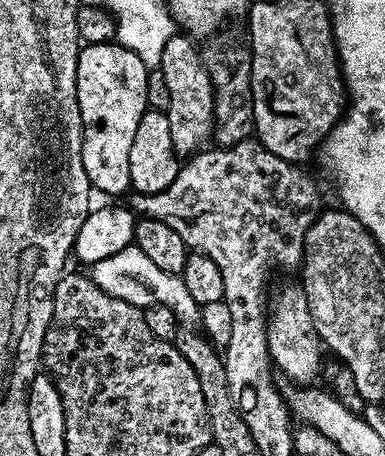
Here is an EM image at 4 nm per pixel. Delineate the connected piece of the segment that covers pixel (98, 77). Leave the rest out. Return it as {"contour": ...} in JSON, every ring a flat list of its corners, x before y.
{"contour":[[110,43,108,45,85,45,77,54,77,98,79,99,79,111,81,112,81,154,83,155,83,171,87,171,87,179,94,190,101,193,121,193,130,188,129,163,131,161,131,142,135,139,135,127,139,127,139,119,146,111,147,79,149,70,146,69,143,59,135,55,135,51,124,49,122,45]]}

